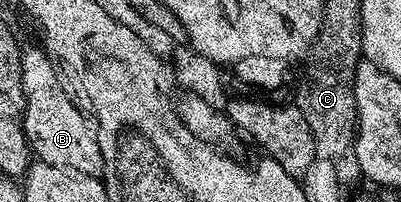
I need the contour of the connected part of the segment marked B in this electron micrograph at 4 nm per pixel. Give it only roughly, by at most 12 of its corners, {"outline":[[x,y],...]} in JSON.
{"outline":[[47,54],[19,62],[21,128],[34,156],[102,174],[84,110],[65,95]]}

